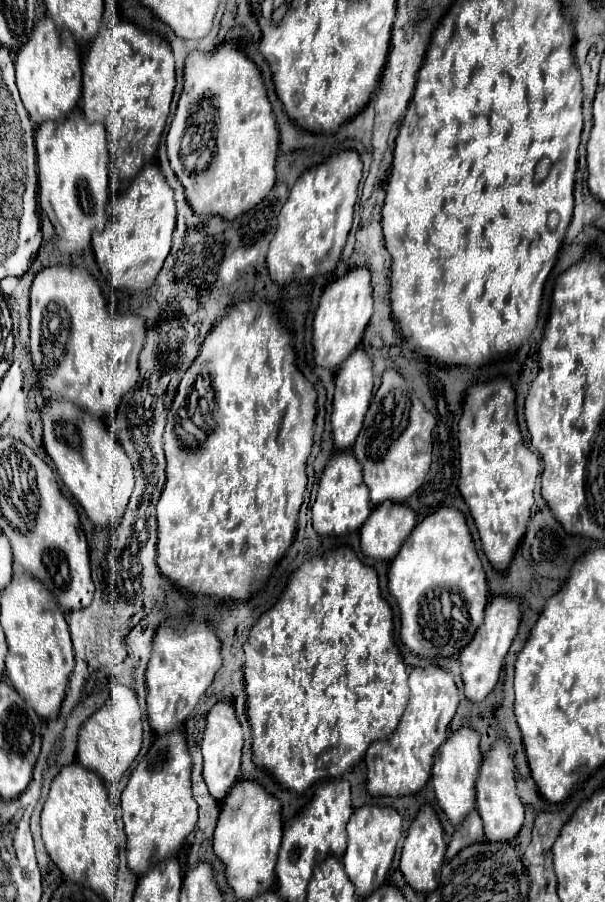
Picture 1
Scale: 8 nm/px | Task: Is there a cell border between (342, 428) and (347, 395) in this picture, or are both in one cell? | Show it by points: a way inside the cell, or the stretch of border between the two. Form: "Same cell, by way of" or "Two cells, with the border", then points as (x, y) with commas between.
Same cell, by way of (344, 412)

